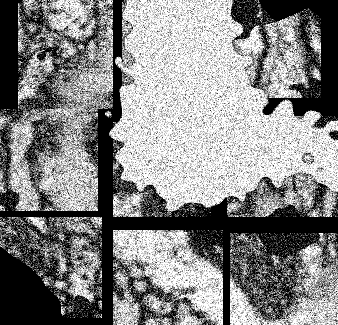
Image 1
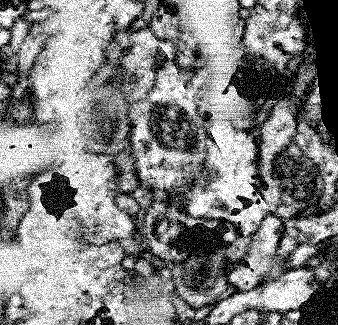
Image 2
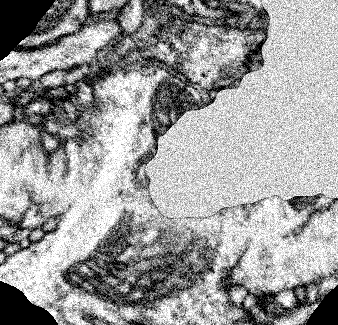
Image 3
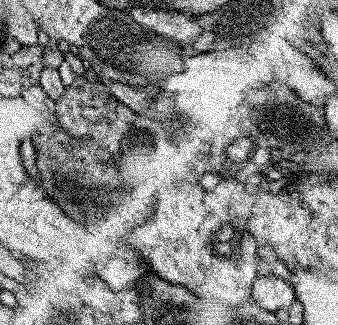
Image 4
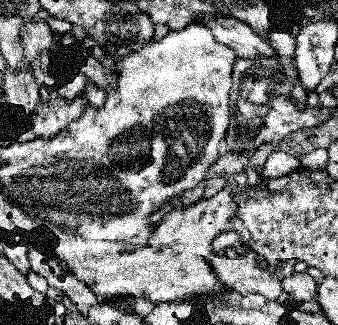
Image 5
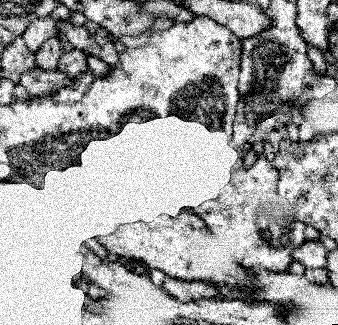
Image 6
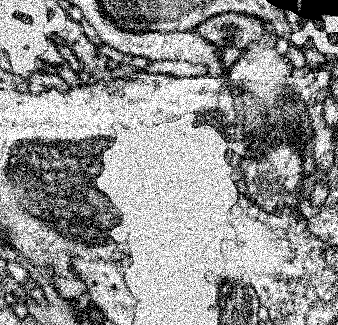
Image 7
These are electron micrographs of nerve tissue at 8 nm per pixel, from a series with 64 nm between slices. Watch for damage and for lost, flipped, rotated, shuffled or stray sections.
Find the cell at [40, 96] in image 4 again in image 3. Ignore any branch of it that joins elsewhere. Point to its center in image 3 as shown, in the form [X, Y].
[2, 199]

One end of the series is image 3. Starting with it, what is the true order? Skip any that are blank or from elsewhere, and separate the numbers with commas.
3, 7, 1, 6, 5, 2, 4

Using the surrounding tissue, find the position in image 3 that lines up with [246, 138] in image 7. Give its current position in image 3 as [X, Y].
[188, 71]

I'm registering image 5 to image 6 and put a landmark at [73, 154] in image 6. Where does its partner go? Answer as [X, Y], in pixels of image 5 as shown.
[62, 177]

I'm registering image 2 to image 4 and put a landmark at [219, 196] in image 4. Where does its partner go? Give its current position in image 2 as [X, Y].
[113, 215]

